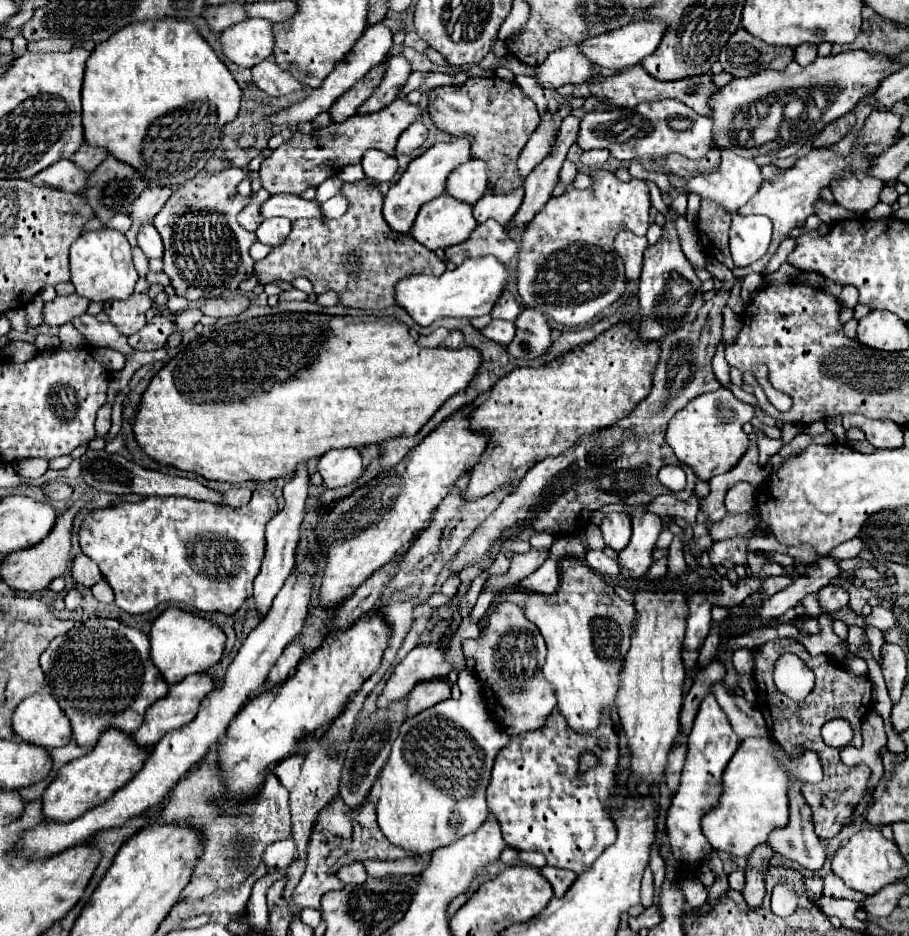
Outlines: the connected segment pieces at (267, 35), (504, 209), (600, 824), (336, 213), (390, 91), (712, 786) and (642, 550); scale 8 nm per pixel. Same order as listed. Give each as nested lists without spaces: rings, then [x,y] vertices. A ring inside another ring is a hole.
[[[245,19],[221,33],[223,53],[241,67],[253,67],[269,59],[275,47],[273,23],[267,19]]]
[[[487,193],[473,205],[473,217],[477,219],[477,223],[495,219],[501,225],[507,225],[519,211],[521,201],[523,201],[521,193],[513,193],[509,197],[501,197],[499,193]]]
[[[551,713],[545,729],[513,737],[497,755],[487,787],[487,805],[499,817],[505,843],[517,851],[543,853],[547,865],[569,869],[577,875],[585,873],[603,849],[617,839],[615,821],[607,811],[607,801],[615,787],[617,749],[619,739],[609,717],[601,721],[597,733],[583,739],[565,725],[561,713]],[[599,741],[607,741],[607,747],[601,747]],[[583,751],[593,751],[603,763],[581,773],[577,759]],[[569,833],[571,837],[567,837]],[[525,837],[531,843],[525,843]]]
[[[335,195],[331,197],[329,201],[321,203],[321,209],[327,217],[341,217],[345,211],[347,211],[347,197],[341,197],[341,195]]]
[[[403,55],[397,57],[389,57],[387,61],[387,71],[381,85],[375,89],[375,93],[357,109],[357,115],[369,115],[369,113],[377,113],[383,107],[387,107],[391,101],[397,99],[399,91],[403,89],[403,85],[407,83],[409,75],[413,71],[413,65],[409,59],[405,59]]]
[[[707,695],[699,707],[693,729],[689,733],[687,759],[685,759],[685,767],[681,775],[681,785],[673,797],[671,809],[667,813],[667,823],[665,823],[669,843],[673,849],[673,857],[677,861],[679,871],[697,871],[695,867],[701,865],[703,855],[713,851],[711,843],[703,835],[701,819],[705,813],[709,813],[719,803],[721,789],[723,789],[721,775],[737,749],[739,749],[739,737],[731,729],[731,723],[725,711],[719,707],[713,695]],[[681,867],[687,867],[687,869],[681,869]]]
[[[633,513],[633,535],[629,545],[619,551],[619,565],[623,577],[641,577],[651,567],[651,553],[661,533],[663,521],[655,513]]]

